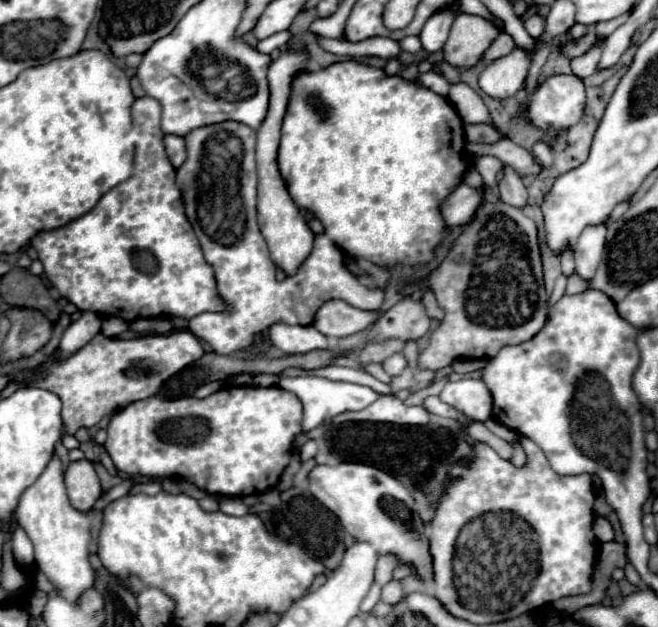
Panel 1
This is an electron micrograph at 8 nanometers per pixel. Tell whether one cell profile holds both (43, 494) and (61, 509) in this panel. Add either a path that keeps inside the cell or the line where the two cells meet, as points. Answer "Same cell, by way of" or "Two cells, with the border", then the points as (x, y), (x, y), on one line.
Same cell, by way of (58, 492)

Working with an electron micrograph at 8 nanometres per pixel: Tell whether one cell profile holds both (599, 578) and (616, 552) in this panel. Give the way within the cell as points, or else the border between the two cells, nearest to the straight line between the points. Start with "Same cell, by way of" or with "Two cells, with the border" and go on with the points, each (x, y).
Same cell, by way of (605, 565)

